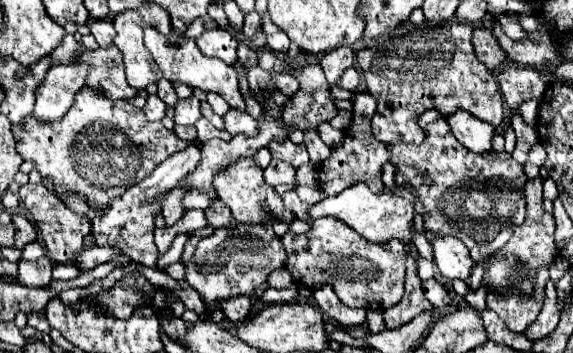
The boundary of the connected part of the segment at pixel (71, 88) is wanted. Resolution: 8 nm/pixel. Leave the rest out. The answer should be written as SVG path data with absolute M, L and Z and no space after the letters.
M70 62L48 70L40 88L36 88L36 106L32 116L36 120L60 120L74 102L74 96L86 84L86 64Z

